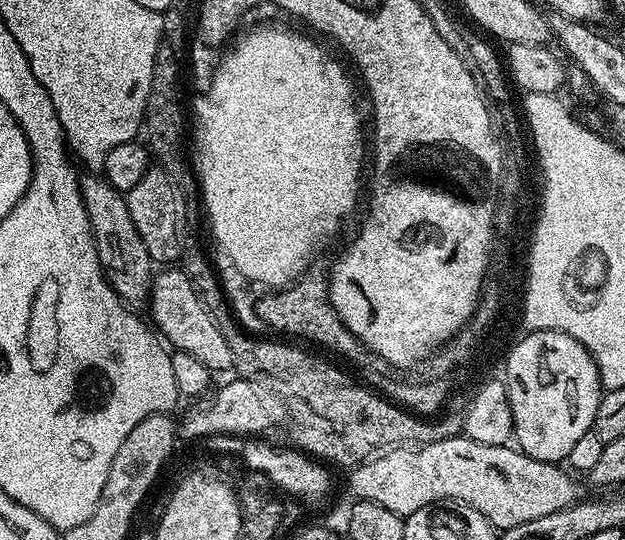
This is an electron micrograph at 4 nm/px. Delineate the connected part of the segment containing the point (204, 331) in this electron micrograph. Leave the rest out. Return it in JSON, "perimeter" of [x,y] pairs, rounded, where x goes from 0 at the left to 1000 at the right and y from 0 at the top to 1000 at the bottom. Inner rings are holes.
{"perimeter":[[[270,494],[266,498],[270,498],[266,506],[253,504],[243,515],[235,544],[235,574],[238,572],[240,583],[245,585],[243,600],[248,604],[250,615],[278,648],[312,657],[312,665],[318,665],[318,672],[325,672],[336,687],[371,685],[370,643],[355,620],[352,606],[341,596],[341,585],[322,559],[312,531],[306,531],[306,517],[299,517],[299,509],[288,496]]]}

